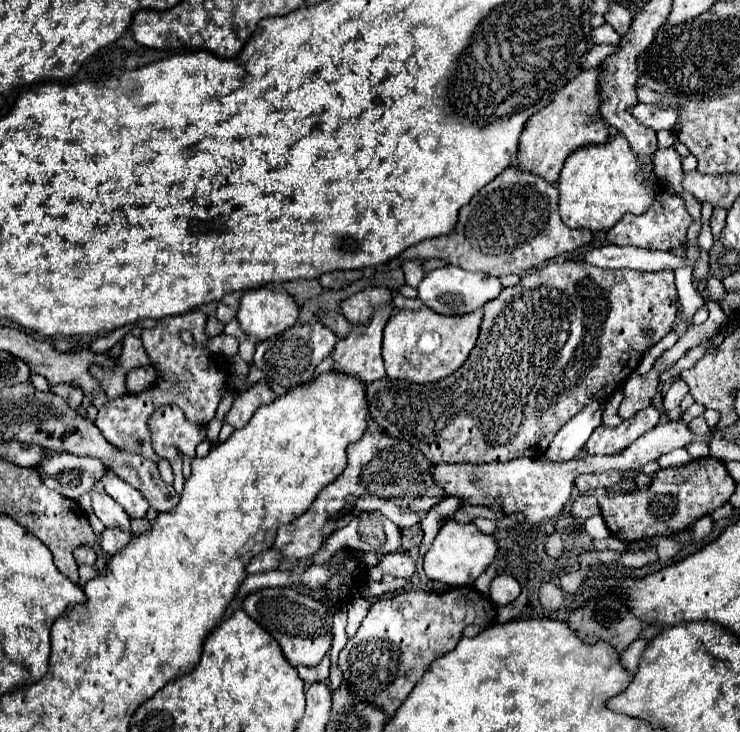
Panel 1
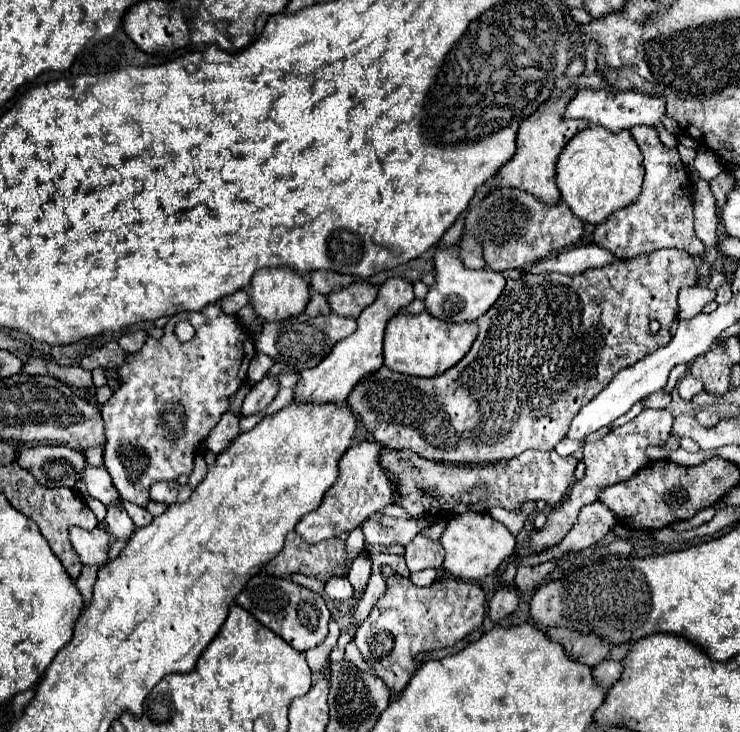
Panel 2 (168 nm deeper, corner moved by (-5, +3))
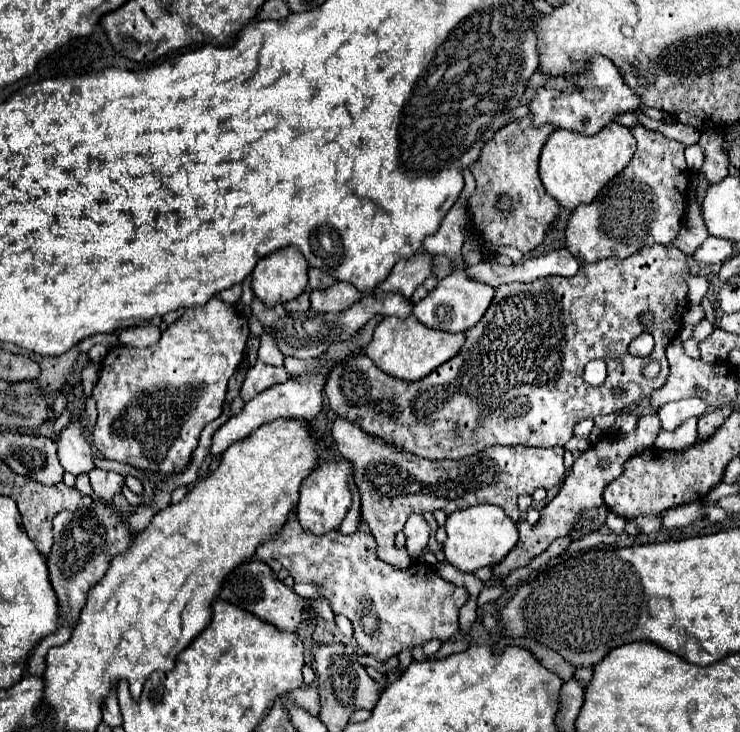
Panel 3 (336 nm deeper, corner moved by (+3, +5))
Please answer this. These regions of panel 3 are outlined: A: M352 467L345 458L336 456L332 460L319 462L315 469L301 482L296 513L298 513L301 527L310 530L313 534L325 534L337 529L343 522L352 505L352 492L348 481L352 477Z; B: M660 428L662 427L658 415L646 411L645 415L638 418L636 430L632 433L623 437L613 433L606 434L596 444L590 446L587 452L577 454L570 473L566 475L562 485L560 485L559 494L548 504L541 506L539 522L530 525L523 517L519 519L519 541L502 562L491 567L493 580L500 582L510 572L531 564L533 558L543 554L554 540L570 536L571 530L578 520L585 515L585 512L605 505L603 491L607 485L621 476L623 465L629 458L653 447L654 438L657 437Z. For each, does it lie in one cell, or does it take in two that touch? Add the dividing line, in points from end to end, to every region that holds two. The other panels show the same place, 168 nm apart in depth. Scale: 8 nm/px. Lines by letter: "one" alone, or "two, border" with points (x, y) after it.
A: one
B: one

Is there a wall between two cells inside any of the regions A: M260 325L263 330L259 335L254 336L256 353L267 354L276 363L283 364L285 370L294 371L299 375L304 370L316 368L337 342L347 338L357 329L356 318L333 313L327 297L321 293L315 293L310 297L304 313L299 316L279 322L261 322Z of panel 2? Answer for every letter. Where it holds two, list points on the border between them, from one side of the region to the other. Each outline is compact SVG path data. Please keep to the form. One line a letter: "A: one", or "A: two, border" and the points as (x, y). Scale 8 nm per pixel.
A: two, border (304, 312), (309, 317), (331, 313)

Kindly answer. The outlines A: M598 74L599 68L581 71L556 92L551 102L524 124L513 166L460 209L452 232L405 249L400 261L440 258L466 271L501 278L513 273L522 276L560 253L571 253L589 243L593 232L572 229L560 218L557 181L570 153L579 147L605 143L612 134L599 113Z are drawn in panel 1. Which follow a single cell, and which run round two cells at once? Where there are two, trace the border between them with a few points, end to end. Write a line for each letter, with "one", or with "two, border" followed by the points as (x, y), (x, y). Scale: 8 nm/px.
A: two, border (513, 166), (530, 171), (548, 182), (556, 184)

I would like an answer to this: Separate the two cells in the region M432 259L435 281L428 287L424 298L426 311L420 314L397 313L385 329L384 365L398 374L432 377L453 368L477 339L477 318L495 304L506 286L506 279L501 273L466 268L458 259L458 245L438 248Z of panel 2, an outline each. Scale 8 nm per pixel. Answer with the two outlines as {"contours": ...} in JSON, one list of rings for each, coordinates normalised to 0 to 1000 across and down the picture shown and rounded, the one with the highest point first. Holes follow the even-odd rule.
{"contours":[[[[619,335],[611,339],[592,339],[584,354],[588,365],[585,372],[588,384],[582,392],[578,392],[573,418],[576,426],[588,434],[607,440],[645,439],[645,434],[655,429],[662,418],[669,415],[682,395],[684,381],[677,373],[662,367],[630,366],[623,359],[623,354],[619,354]]],[[[580,426],[568,429],[536,428],[523,441],[518,470],[519,499],[538,511],[558,515],[584,515],[600,511],[634,481],[645,463],[643,437],[607,440],[585,433]]]]}

